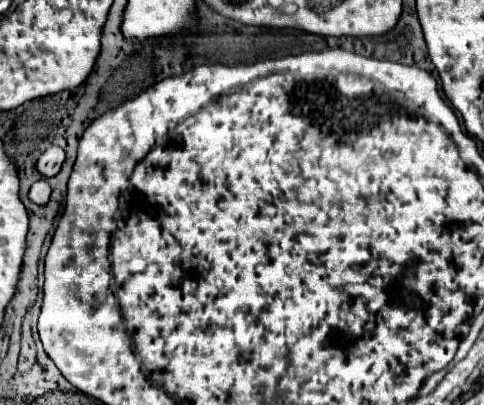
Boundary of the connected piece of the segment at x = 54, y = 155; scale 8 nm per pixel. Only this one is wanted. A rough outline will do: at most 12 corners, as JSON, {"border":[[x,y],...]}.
{"border":[[52,145],[40,155],[36,169],[54,177],[64,163],[64,149]]}

